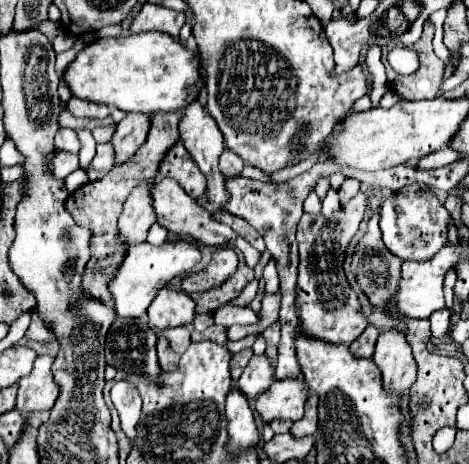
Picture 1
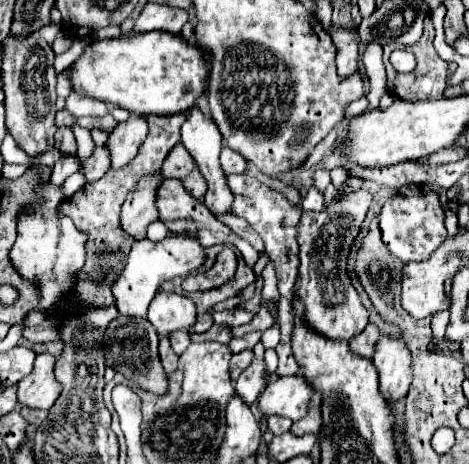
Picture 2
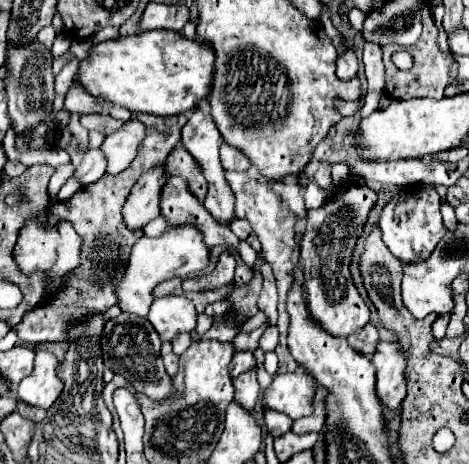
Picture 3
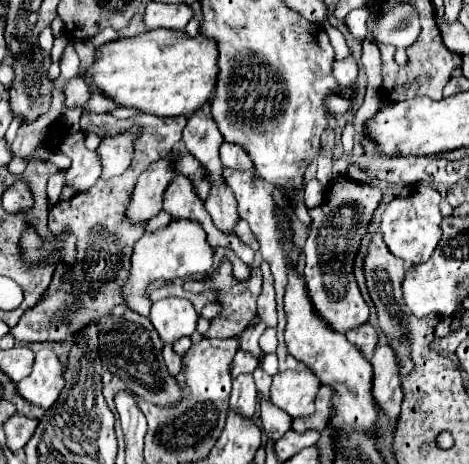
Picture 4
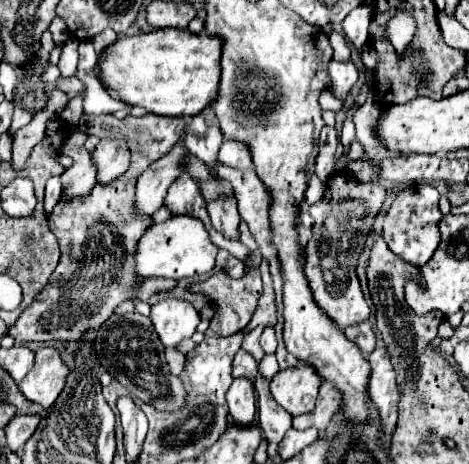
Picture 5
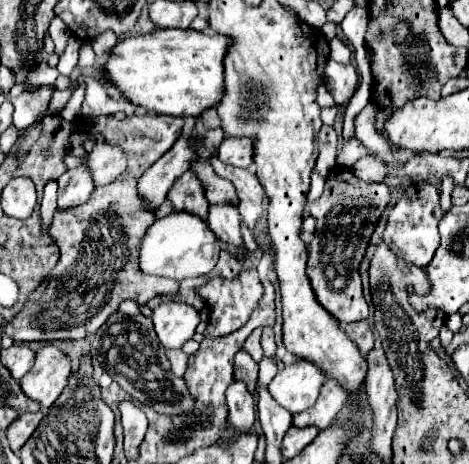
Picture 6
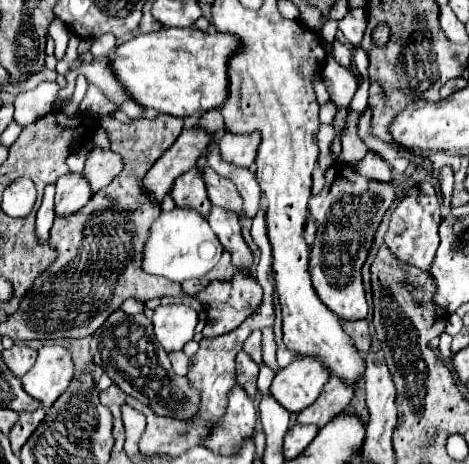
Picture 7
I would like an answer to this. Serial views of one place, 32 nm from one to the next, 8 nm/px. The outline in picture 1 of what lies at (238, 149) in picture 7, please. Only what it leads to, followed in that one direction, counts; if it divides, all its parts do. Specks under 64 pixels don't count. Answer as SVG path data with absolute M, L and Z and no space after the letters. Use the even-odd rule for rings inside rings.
M224 148L222 156L220 156L220 170L226 176L234 176L234 174L240 174L242 168L244 168L244 160L238 154L234 154L232 150Z

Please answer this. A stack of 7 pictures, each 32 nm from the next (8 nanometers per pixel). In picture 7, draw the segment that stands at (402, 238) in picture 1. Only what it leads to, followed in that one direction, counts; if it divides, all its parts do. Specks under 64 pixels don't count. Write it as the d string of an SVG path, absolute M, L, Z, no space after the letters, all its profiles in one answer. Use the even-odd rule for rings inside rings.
M420 182L410 192L402 198L402 202L396 206L392 218L390 218L390 228L386 232L386 246L392 250L392 254L402 260L408 266L416 266L424 272L430 272L432 262L436 258L438 250L438 226L442 220L440 212L440 202L436 200L436 190L430 182Z

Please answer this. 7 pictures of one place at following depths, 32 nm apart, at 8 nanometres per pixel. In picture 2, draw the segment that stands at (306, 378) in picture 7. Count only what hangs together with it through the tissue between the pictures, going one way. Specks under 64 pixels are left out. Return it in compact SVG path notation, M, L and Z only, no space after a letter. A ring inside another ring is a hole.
M278 376L258 398L258 406L264 416L278 414L292 420L300 420L308 414L308 404L314 394L312 384L302 376Z

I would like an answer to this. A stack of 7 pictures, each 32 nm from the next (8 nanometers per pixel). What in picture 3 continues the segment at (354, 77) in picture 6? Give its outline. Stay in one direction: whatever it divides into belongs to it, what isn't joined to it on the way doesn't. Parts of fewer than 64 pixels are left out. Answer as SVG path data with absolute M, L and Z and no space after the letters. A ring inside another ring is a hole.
M348 46L348 52L336 60L336 76L338 76L338 80L348 82L348 80L356 78L356 72L358 72L358 60L356 60L352 48Z

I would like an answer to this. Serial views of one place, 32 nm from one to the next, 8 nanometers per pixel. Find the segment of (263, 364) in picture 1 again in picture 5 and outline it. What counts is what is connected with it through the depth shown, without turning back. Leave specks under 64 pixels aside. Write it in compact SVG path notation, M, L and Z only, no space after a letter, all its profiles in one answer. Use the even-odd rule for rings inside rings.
M235 378L226 394L229 415L238 426L252 426L256 418L256 394L247 378Z

